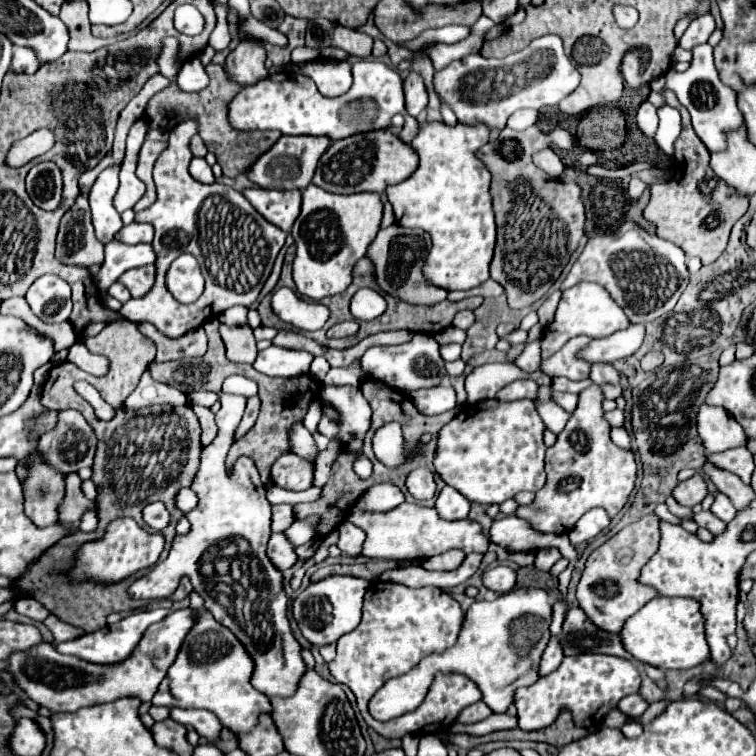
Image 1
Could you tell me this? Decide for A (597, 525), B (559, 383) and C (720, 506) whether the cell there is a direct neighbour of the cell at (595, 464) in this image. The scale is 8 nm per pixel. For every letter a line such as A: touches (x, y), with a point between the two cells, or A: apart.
A: touches (588, 511)
B: touches (586, 388)
C: apart

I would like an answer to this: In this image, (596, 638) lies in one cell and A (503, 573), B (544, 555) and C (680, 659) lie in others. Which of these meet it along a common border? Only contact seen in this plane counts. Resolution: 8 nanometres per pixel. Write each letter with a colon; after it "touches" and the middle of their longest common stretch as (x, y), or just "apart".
A: apart
B: apart
C: touches (624, 647)

